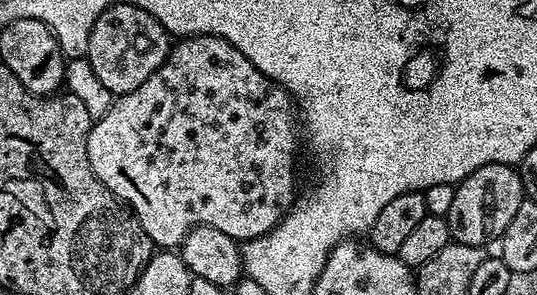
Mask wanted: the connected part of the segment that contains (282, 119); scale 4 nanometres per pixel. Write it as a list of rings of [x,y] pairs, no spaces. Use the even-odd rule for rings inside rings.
[[[208,33],[176,40],[167,53],[165,63],[161,63],[161,67],[157,67],[157,71],[153,71],[153,75],[149,75],[149,79],[141,83],[141,87],[118,94],[112,101],[115,102],[108,107],[107,114],[92,124],[87,136],[89,163],[103,186],[138,217],[141,227],[149,235],[152,246],[163,251],[174,250],[182,246],[188,231],[197,228],[198,225],[217,227],[217,231],[225,231],[225,235],[240,243],[251,241],[255,237],[265,235],[279,224],[288,209],[294,205],[297,196],[295,152],[299,149],[299,141],[301,145],[301,125],[297,120],[297,106],[286,89],[282,89],[270,81],[264,73],[257,71],[257,67],[253,67],[253,63],[249,63],[249,59],[245,59],[245,55],[241,55],[241,51],[233,47],[233,43],[220,37],[211,37]]]

